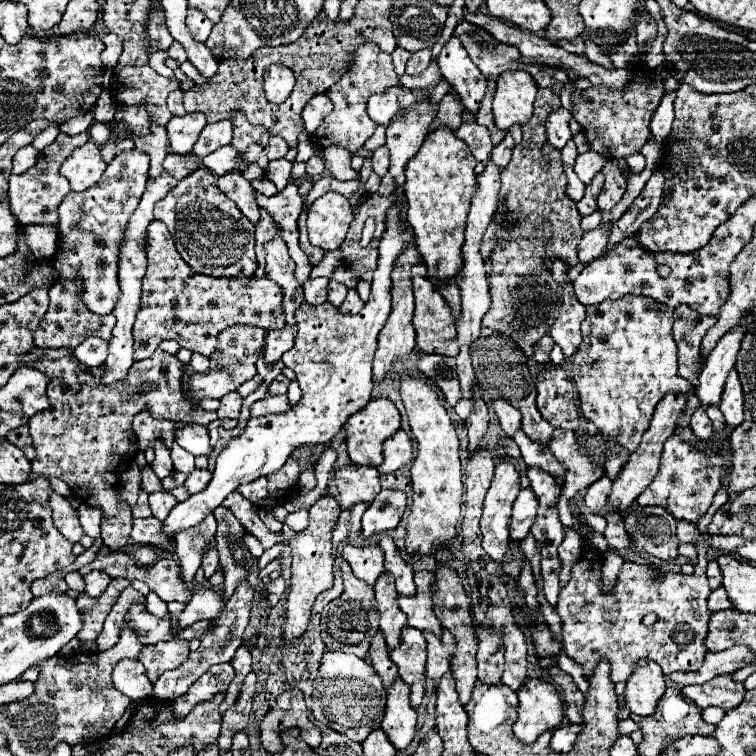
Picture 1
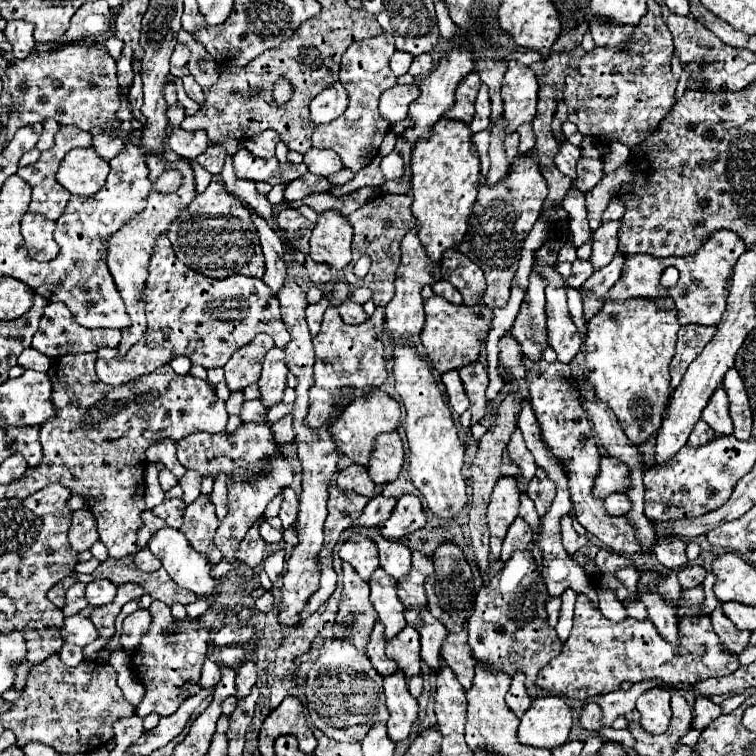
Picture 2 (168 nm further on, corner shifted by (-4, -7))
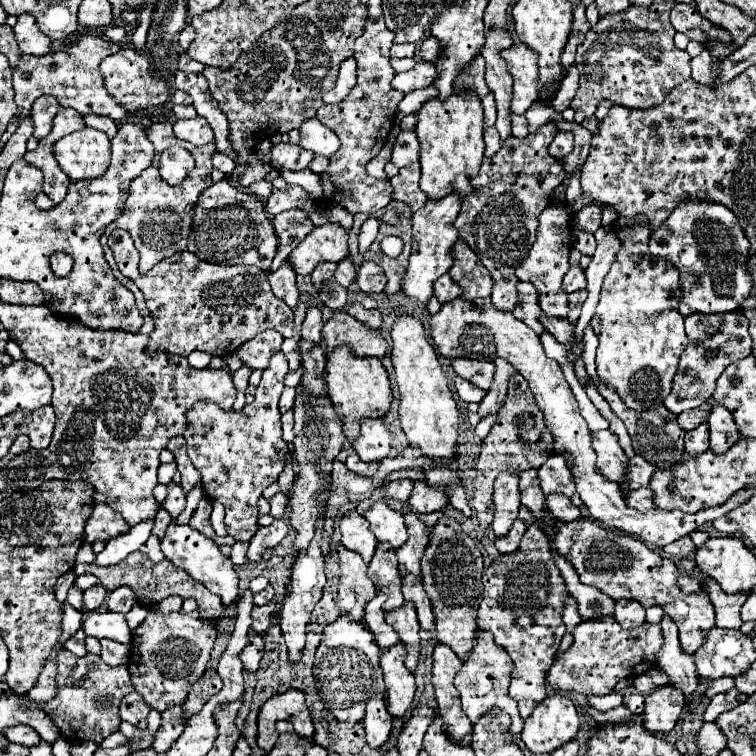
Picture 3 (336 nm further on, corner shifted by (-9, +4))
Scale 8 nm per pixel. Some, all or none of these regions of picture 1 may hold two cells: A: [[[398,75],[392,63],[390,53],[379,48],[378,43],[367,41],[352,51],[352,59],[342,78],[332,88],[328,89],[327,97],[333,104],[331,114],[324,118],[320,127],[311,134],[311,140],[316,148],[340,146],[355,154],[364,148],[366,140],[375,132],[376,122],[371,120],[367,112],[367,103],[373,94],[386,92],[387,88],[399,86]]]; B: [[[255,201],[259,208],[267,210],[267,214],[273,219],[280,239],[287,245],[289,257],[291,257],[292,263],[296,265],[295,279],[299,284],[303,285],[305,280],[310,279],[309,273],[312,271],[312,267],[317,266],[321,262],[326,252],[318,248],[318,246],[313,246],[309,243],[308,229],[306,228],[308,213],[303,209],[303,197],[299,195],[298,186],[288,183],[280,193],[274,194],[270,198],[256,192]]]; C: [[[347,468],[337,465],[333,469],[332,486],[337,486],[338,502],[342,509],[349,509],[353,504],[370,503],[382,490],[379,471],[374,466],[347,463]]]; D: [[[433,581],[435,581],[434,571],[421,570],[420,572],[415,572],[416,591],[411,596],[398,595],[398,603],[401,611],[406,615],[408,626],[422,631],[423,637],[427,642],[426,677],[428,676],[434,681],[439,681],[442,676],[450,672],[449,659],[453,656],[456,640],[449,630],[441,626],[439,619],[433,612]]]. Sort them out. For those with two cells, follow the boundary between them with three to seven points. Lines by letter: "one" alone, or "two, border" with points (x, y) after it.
A: one
B: two, border (304, 209), (297, 220), (299, 246), (312, 266)
C: one
D: two, border (442, 627), (441, 633), (438, 635), (431, 631), (422, 631)

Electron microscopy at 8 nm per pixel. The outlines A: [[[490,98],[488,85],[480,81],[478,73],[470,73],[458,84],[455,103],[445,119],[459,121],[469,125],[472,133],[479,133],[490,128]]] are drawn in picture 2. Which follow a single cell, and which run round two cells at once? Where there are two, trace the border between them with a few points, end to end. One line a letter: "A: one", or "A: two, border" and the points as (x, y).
A: two, border (482, 82), (476, 90), (473, 103), (474, 113), (470, 124)

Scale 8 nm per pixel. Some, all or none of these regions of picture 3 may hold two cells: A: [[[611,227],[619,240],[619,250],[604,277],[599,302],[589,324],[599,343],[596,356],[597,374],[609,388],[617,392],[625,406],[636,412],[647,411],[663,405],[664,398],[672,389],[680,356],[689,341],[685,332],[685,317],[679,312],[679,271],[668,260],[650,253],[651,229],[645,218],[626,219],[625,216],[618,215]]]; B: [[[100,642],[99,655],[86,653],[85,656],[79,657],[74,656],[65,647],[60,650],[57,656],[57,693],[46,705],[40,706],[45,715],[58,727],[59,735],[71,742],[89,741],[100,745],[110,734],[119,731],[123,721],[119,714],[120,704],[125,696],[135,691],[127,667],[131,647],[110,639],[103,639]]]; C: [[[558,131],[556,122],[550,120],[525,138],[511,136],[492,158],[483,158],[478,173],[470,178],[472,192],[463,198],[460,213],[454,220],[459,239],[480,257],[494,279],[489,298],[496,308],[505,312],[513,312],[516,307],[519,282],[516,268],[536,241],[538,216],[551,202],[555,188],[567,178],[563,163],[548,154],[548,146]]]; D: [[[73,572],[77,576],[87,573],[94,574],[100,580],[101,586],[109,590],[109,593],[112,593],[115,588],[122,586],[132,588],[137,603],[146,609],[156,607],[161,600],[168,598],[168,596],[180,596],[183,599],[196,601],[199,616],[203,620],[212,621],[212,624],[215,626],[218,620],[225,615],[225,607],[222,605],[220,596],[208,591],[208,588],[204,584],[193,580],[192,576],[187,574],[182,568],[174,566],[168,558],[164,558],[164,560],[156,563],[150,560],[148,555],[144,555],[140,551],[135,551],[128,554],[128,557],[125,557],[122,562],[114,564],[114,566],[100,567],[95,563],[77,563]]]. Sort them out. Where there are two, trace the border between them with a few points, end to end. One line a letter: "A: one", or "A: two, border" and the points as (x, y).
A: one
B: two, border (99, 655), (112, 666), (126, 665)
C: one
D: one

